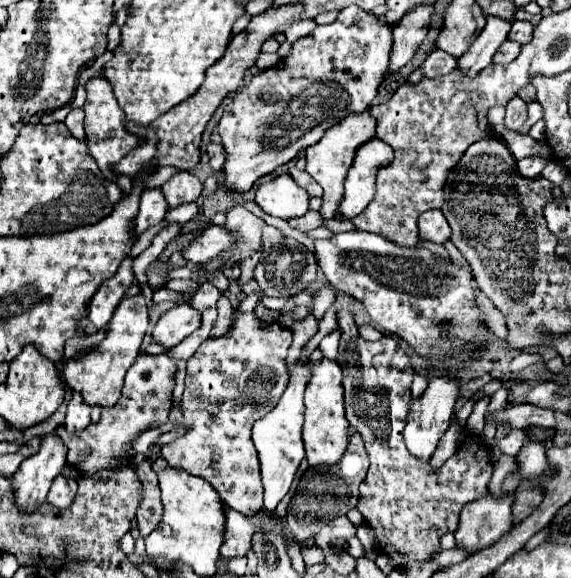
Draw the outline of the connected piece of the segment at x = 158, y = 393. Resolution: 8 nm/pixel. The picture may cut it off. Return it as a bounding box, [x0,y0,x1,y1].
[56,283,220,475]

